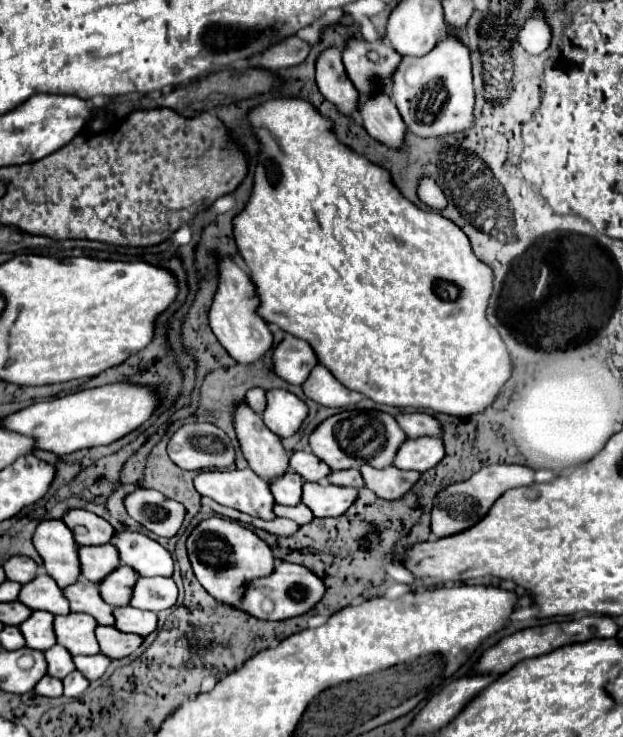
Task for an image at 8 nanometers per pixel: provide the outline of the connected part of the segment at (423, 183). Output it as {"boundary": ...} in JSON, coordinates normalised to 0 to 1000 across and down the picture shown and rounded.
{"boundary":[[[676,239],[669,252],[669,266],[679,277],[698,285],[711,285],[717,280],[717,266],[708,261],[705,250],[692,239]]]}

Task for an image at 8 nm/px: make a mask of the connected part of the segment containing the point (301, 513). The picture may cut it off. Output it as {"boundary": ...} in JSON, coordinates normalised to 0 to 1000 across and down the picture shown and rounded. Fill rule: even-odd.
{"boundary":[[[445,684],[445,689],[441,689],[441,695],[445,695],[445,700],[451,700],[451,703],[467,703],[467,706],[474,706],[477,711],[496,711],[506,700],[502,700],[502,695],[490,687],[490,684],[477,684],[477,687],[451,687],[451,684]]]}

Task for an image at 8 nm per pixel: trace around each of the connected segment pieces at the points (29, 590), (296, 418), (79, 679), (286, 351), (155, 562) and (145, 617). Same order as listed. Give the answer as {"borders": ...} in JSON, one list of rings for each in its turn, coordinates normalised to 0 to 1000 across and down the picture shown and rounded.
{"borders":[[[[66,776],[59,787],[50,787],[34,798],[30,814],[53,828],[75,828],[82,833],[111,833],[111,814],[79,779]]],[[[429,529],[429,554],[422,559],[422,573],[445,592],[464,594],[477,589],[493,562],[493,548],[470,532]]],[[[117,909],[111,917],[101,920],[101,931],[104,931],[104,939],[101,939],[104,944],[124,947],[124,944],[130,944],[140,936],[143,923],[127,909]]],[[[457,456],[457,461],[438,475],[441,505],[467,521],[486,521],[496,513],[496,505],[512,494],[506,475],[496,464]]],[[[188,722],[178,735],[191,746],[194,765],[217,771],[226,782],[278,782],[278,752],[236,725]]],[[[197,822],[197,825],[185,825],[185,852],[191,852],[194,858],[213,858],[223,863],[239,863],[242,858],[252,855],[252,833],[249,830],[233,830],[213,822]]]]}

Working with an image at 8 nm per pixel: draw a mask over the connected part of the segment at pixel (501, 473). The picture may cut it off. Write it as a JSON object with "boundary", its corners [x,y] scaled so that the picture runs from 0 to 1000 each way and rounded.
{"boundary":[[[788,630],[788,632],[778,632],[769,640],[762,640],[753,651],[724,657],[721,662],[714,662],[708,668],[708,673],[698,676],[695,697],[692,697],[695,725],[701,730],[714,730],[714,727],[727,727],[727,725],[737,725],[737,722],[756,716],[759,711],[772,708],[782,700],[785,689],[801,678],[801,673],[807,673],[807,668],[814,668],[820,662],[833,662],[833,659],[849,659],[849,657],[856,657],[856,651],[859,651],[859,638],[849,632]]]}

